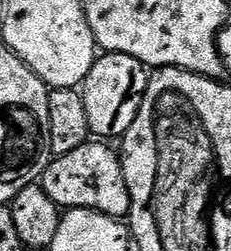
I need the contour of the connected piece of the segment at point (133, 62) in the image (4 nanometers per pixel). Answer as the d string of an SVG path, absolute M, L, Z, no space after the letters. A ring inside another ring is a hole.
M103 53L96 56L93 67L81 86L85 115L89 115L89 127L96 138L122 139L125 131L133 127L133 119L137 119L137 111L141 111L148 80L148 66L129 55Z

